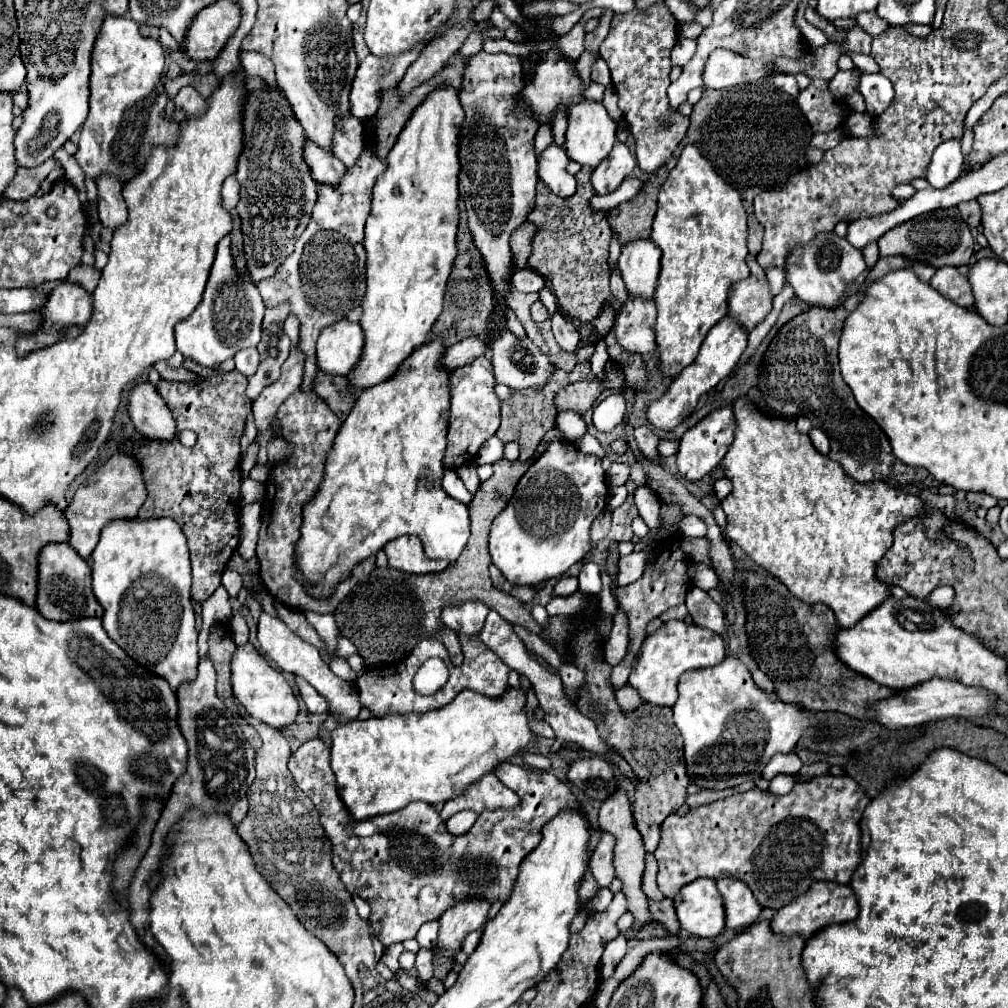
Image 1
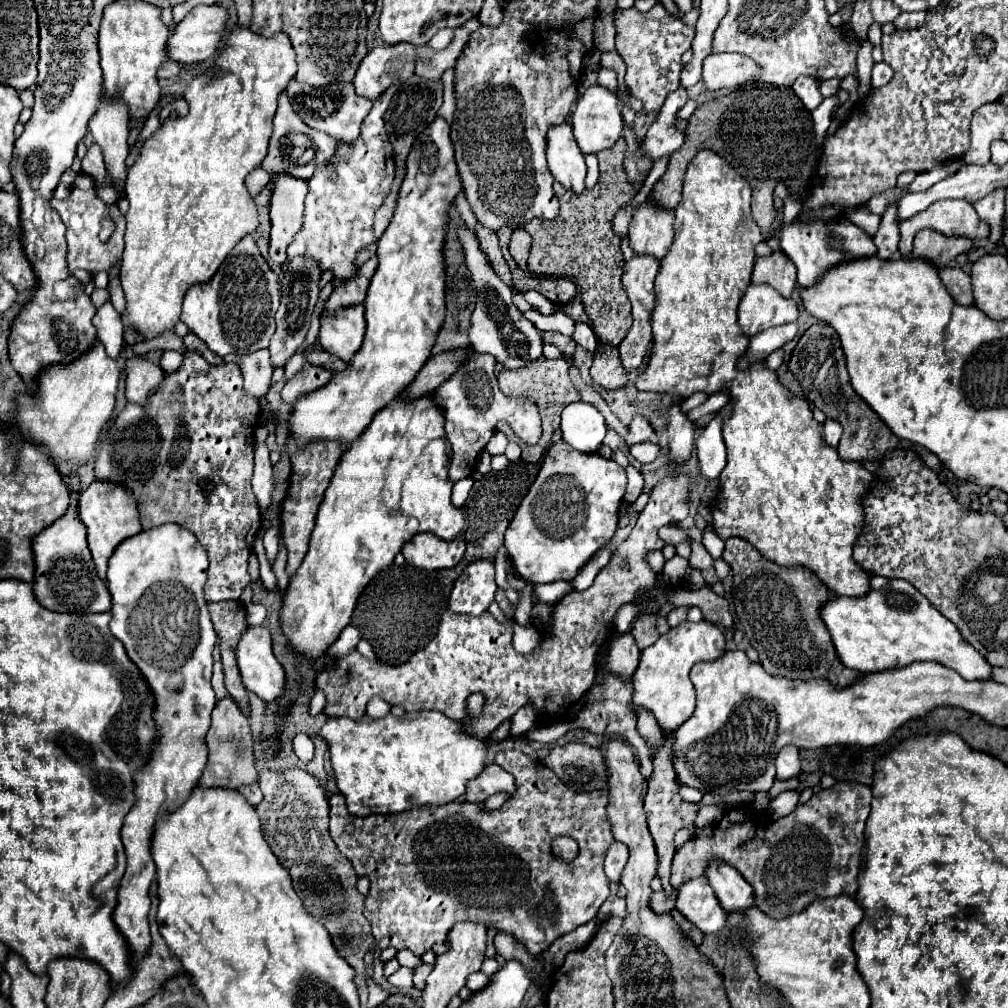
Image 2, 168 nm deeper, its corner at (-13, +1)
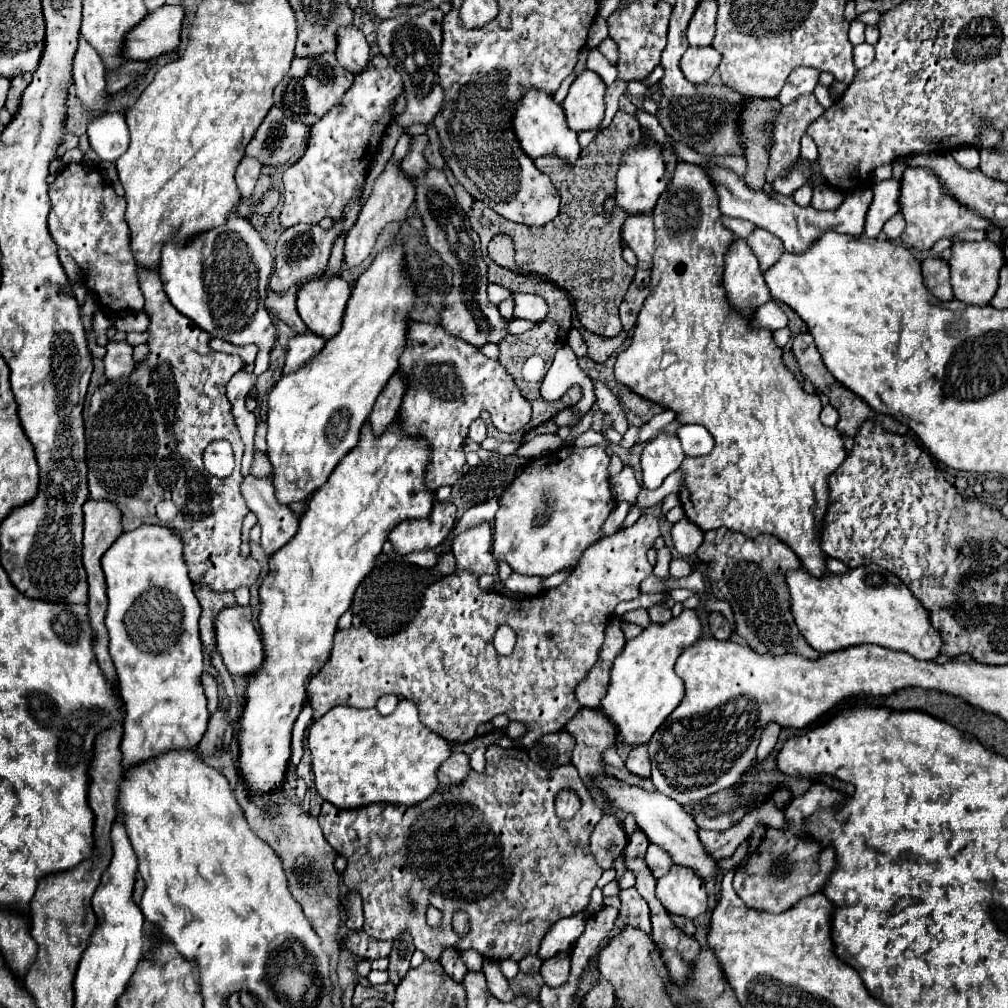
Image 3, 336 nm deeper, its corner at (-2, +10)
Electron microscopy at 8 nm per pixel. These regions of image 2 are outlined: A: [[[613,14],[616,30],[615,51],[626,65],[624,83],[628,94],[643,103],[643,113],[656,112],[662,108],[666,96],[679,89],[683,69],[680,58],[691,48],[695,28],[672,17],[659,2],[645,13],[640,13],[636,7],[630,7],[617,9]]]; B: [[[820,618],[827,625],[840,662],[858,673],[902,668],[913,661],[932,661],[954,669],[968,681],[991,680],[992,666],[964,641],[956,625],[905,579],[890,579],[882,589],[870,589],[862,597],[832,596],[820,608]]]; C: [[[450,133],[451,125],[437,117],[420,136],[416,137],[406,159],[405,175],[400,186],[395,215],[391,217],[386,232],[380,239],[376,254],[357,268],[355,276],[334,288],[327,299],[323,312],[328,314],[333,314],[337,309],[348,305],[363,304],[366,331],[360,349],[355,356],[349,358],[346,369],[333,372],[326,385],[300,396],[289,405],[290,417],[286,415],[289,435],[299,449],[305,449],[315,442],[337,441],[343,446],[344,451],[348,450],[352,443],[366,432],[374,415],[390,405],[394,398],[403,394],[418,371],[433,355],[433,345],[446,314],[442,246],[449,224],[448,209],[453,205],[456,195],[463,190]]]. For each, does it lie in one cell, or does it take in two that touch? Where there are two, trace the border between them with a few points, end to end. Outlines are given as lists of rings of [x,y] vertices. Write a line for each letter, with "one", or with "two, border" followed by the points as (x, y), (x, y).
A: one
B: one
C: two, border (375, 254), (377, 266), (369, 281), (363, 303)

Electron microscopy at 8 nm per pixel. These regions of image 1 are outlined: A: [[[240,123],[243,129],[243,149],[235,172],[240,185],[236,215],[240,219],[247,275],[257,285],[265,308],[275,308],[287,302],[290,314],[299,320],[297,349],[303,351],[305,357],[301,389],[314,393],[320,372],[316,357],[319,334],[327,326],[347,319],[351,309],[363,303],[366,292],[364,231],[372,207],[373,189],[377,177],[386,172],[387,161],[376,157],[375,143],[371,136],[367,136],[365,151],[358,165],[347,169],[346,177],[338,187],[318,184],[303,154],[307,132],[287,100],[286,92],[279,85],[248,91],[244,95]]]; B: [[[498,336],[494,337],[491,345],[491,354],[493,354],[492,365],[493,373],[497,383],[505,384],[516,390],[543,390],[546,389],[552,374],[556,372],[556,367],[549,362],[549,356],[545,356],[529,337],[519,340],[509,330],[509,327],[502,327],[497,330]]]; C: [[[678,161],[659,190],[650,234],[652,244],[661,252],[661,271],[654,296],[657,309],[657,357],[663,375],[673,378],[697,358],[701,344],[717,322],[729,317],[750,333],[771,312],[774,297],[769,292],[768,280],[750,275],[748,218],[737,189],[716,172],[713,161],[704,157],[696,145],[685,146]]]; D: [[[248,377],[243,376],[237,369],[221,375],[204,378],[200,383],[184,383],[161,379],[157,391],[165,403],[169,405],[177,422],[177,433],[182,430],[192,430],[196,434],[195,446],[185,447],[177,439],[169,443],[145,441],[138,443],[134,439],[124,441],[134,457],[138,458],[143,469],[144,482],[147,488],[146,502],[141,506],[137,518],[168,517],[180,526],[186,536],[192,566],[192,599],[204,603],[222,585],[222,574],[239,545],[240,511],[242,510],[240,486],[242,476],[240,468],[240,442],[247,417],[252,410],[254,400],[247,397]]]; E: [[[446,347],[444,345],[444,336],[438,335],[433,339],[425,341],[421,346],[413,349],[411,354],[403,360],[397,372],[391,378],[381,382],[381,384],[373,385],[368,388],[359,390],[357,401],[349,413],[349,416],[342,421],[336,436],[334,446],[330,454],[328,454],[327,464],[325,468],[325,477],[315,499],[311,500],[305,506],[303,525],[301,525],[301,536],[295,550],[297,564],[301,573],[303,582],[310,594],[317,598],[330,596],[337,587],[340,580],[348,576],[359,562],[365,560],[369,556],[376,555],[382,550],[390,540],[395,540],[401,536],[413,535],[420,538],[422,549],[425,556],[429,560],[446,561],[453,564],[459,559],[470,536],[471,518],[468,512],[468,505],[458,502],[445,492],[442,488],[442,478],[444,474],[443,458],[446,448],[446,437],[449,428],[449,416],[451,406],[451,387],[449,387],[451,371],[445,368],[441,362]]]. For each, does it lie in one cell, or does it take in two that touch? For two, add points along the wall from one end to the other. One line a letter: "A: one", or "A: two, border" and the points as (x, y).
A: two, border (318, 184), (310, 220), (296, 239), (292, 252), (269, 277), (256, 284)
B: one
C: two, border (749, 275), (736, 281), (727, 290), (726, 316)
D: one
E: one

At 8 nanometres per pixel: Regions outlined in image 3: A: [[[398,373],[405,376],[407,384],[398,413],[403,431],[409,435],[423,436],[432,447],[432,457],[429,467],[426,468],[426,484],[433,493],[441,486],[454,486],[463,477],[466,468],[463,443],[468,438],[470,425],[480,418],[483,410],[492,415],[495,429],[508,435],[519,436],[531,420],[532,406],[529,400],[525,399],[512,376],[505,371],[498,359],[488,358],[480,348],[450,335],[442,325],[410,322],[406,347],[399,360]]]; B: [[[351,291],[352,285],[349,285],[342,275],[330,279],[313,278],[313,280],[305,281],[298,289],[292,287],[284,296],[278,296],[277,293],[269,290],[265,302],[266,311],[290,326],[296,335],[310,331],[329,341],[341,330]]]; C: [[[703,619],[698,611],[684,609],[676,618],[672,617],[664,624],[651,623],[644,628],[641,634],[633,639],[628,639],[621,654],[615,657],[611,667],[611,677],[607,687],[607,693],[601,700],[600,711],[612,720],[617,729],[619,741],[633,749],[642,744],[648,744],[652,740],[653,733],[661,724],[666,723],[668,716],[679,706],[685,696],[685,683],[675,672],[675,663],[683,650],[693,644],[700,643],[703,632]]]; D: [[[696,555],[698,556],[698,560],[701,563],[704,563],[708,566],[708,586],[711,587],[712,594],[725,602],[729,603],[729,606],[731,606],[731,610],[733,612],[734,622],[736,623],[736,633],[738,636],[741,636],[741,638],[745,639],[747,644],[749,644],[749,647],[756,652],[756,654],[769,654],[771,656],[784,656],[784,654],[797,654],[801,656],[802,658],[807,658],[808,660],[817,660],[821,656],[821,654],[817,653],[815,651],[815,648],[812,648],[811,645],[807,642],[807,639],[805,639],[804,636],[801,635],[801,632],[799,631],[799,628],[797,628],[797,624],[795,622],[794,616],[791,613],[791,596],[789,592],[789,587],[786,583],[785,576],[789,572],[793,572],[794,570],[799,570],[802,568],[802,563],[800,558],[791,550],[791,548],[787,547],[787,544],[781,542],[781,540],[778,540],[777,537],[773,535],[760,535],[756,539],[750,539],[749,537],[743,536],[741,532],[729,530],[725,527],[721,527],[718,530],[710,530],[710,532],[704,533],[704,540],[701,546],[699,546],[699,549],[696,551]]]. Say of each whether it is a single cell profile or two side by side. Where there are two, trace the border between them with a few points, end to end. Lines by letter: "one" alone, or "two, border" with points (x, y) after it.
A: one
B: two, border (297, 289), (295, 291), (296, 312), (309, 330)
C: one
D: one

